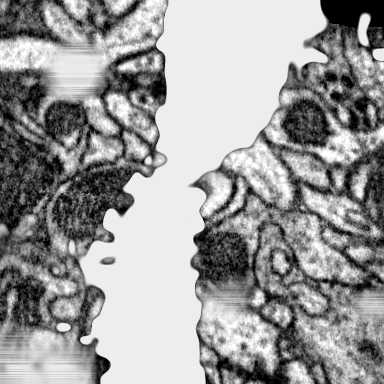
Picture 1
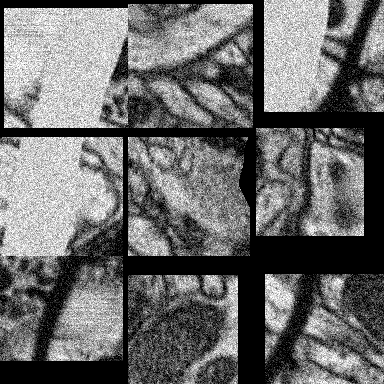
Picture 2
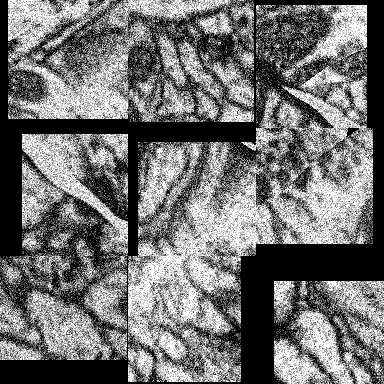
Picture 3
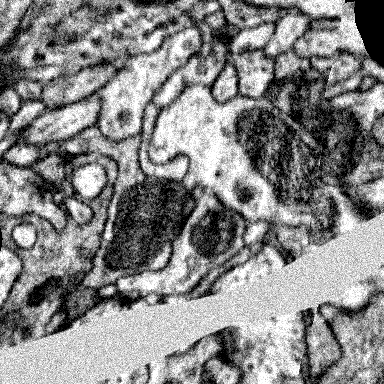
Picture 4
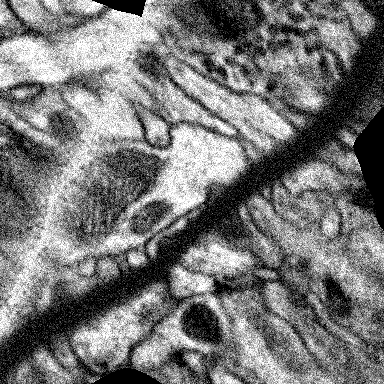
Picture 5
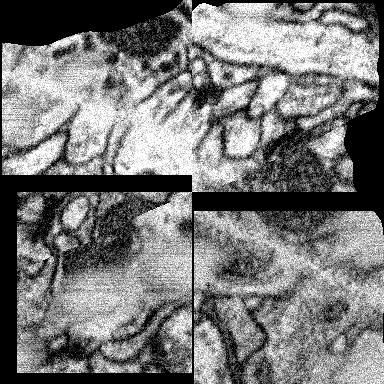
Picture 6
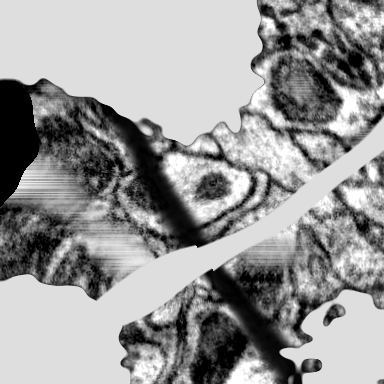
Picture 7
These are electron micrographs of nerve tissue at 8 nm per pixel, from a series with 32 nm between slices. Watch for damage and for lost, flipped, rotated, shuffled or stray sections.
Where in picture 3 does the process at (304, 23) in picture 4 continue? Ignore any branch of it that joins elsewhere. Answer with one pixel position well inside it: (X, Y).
(168, 50)

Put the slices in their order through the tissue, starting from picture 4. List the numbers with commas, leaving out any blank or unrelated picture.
4, 6, 5, 2, 3, 1, 7

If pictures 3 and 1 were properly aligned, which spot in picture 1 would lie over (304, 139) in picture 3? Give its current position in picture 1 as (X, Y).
(357, 73)

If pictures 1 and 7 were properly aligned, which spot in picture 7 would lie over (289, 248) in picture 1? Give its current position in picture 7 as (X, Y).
(328, 252)

